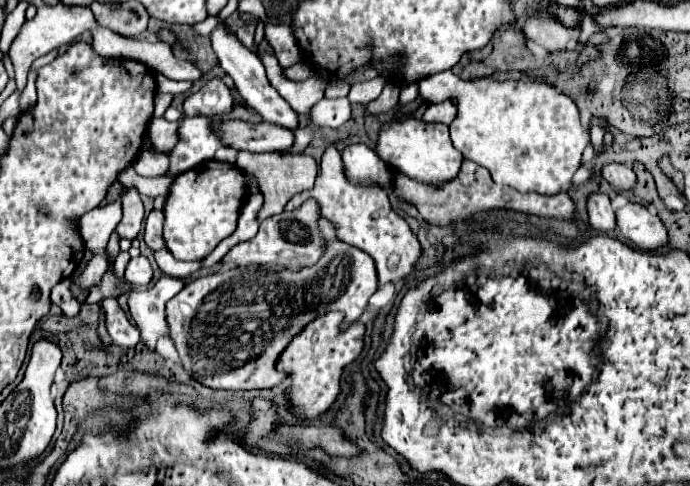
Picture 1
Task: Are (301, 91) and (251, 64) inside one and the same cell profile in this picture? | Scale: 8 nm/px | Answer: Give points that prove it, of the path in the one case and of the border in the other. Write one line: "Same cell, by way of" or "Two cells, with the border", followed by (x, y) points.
Two cells, with the border (260, 57), (265, 66), (269, 83), (298, 114)

